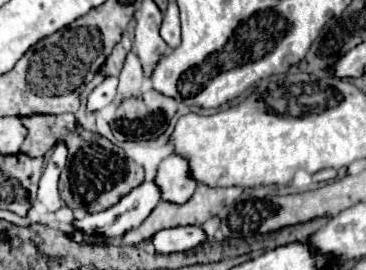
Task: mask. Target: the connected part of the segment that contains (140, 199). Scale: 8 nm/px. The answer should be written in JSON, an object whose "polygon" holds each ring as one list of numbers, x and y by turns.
{"polygon":[[145,181,129,195,125,195,115,207,107,211,99,211,93,215,85,215,83,219,75,219,75,229,83,229,91,235,117,237,127,233,129,229,141,225,149,213,161,201,161,189,157,189,155,181]]}

